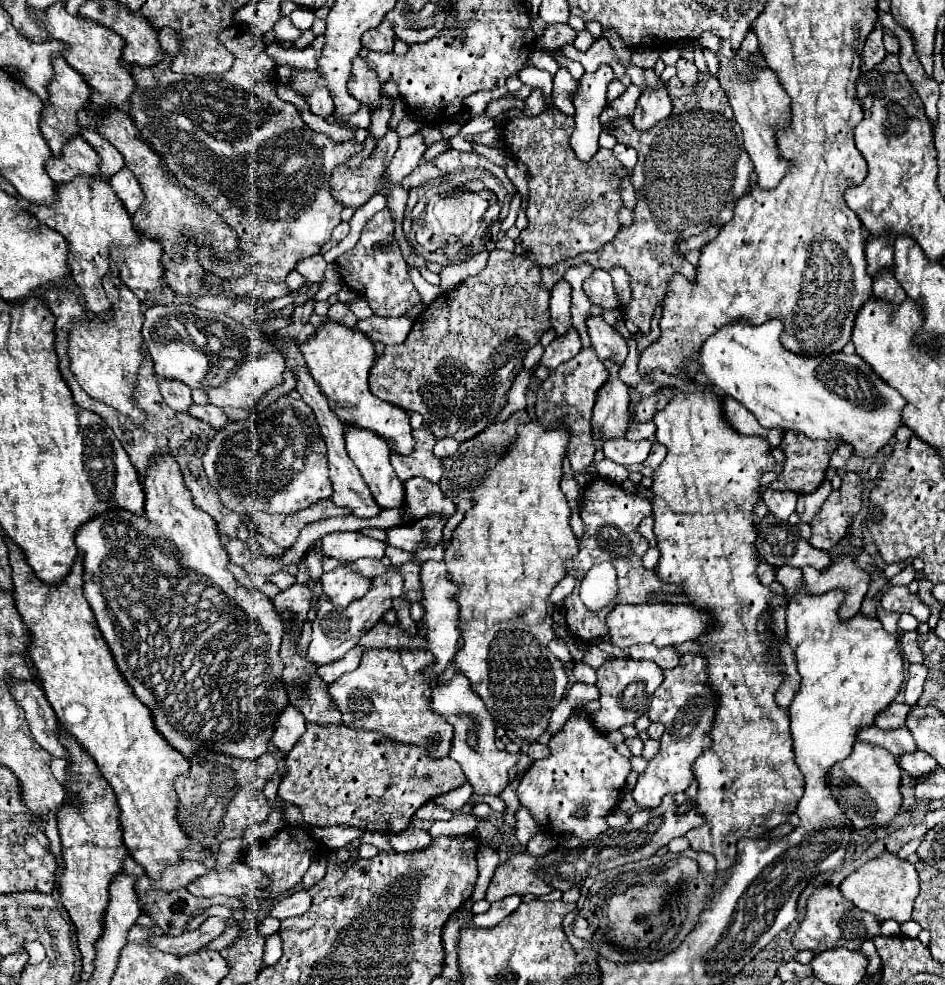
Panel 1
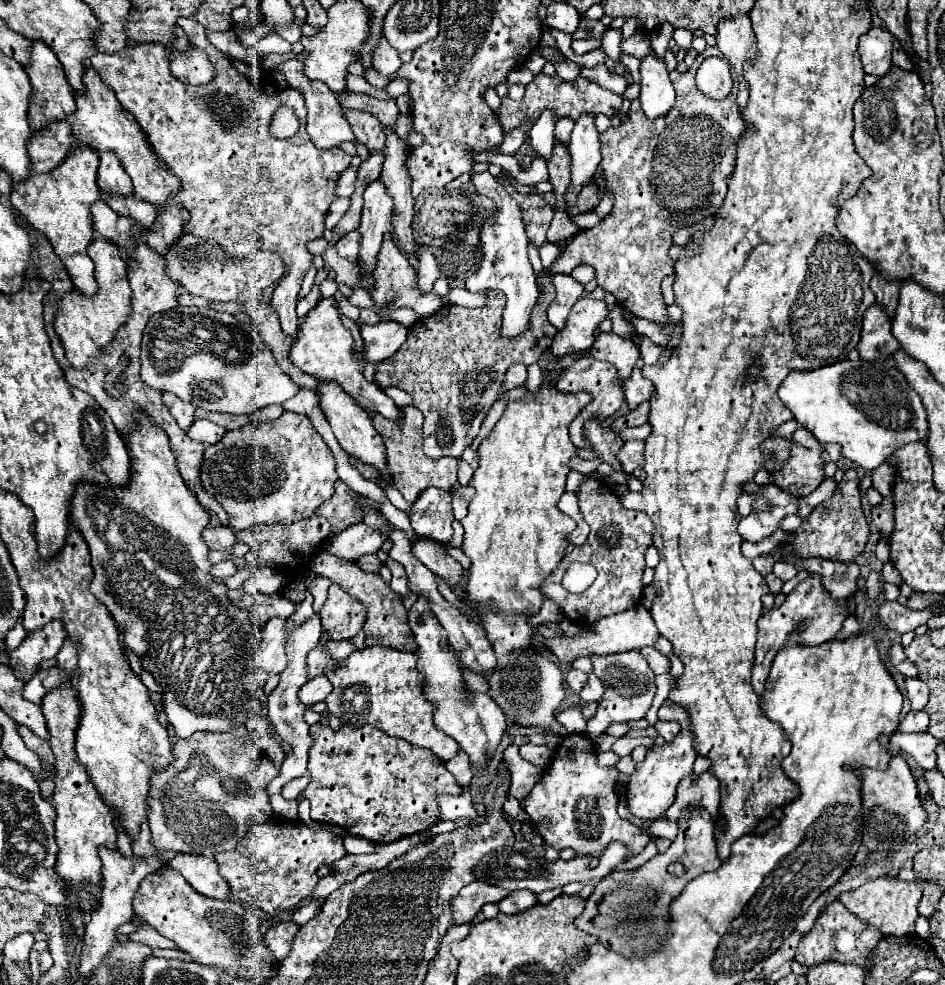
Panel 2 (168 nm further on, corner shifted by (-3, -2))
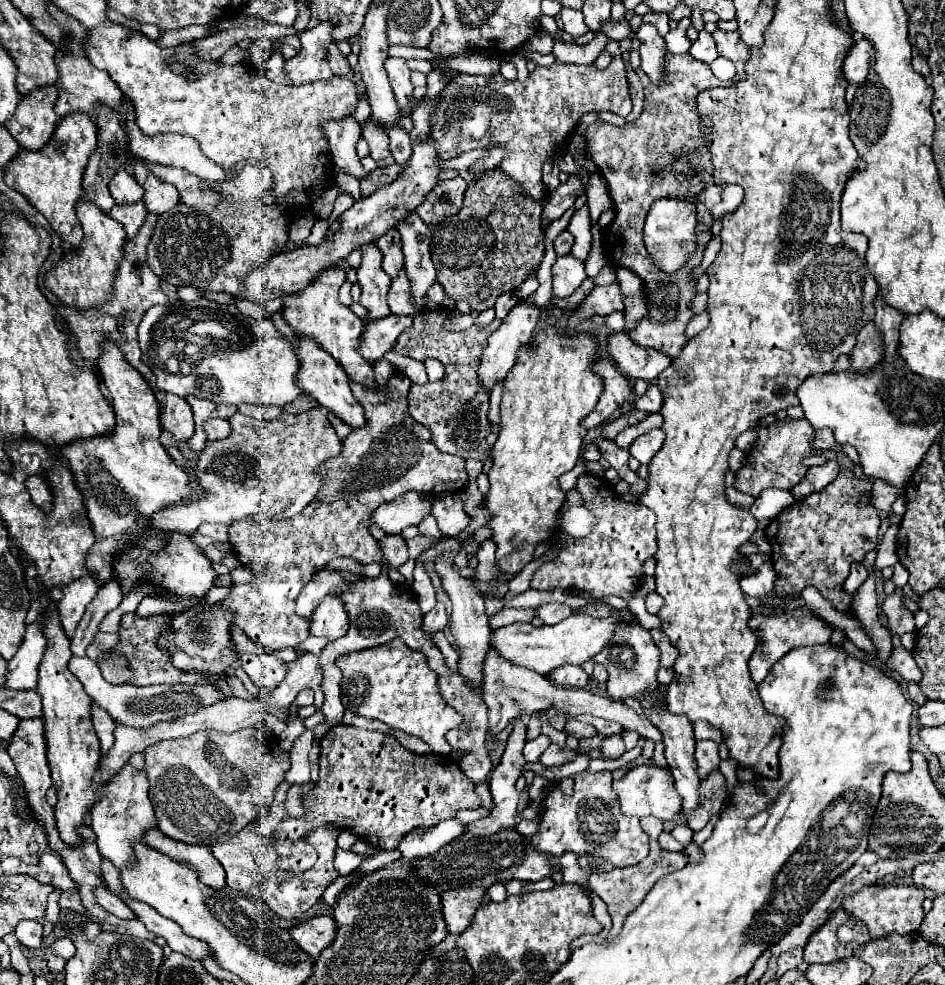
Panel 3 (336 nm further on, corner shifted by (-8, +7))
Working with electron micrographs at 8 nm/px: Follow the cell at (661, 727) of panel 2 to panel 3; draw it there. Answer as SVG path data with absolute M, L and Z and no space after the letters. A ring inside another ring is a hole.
M694 722L694 736L696 740L714 740L714 742L722 742L722 736L716 732L716 728L712 728L710 724L706 722Z

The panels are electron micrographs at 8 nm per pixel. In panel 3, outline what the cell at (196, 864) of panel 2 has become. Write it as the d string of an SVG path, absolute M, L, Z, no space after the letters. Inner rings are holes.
M154 828L154 832L150 832L150 836L146 836L146 844L156 848L158 852L164 852L166 856L170 856L174 860L182 860L184 864L194 868L194 872L206 886L210 886L214 890L220 890L226 886L224 868L212 856L208 846L188 846L188 844L170 840L158 828Z

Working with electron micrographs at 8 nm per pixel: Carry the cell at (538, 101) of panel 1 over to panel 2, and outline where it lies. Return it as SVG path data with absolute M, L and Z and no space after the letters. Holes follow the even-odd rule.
M523 123L521 127L505 133L505 139L503 139L501 147L499 147L499 153L503 153L503 155L515 155L515 151L525 143L529 129L531 129L531 125Z

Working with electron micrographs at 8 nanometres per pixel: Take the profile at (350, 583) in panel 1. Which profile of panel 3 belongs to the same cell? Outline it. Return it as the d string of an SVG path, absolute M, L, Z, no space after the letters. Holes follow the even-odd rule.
M328 594L322 604L314 610L314 616L310 618L310 634L314 636L324 636L328 640L338 640L342 638L350 628L350 618L344 608L342 596L338 594Z

